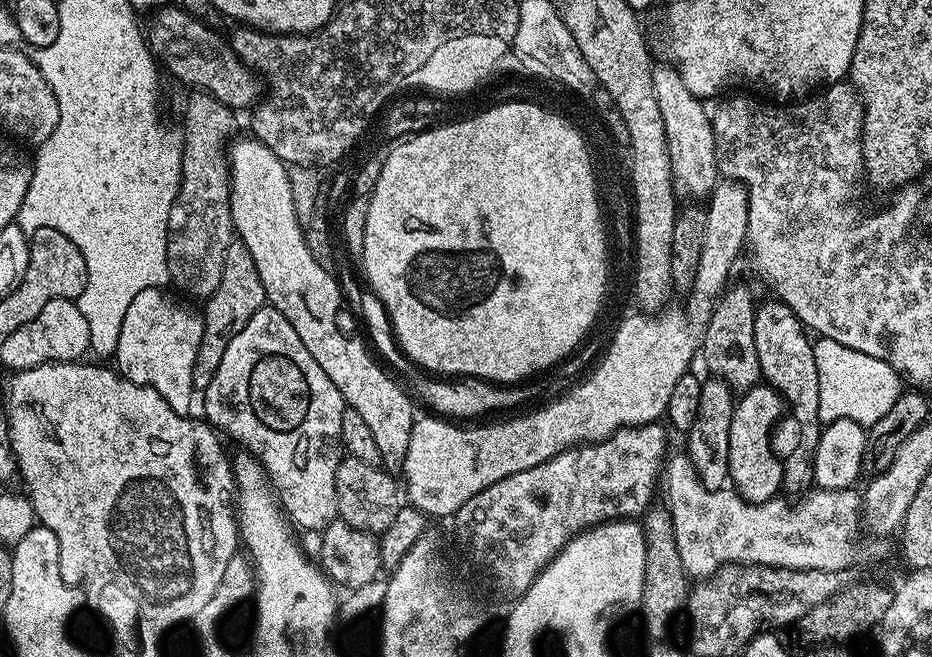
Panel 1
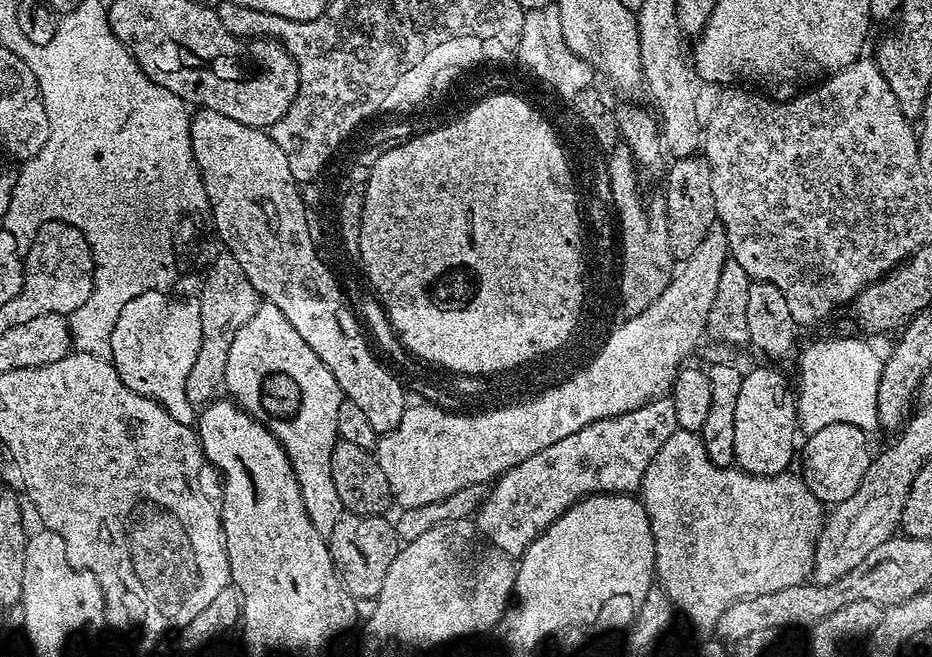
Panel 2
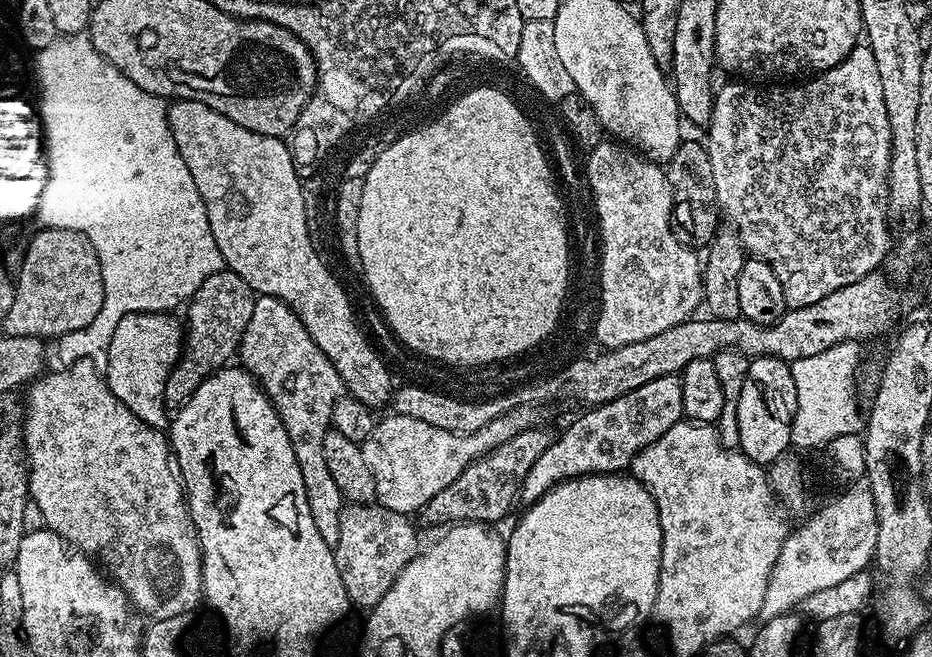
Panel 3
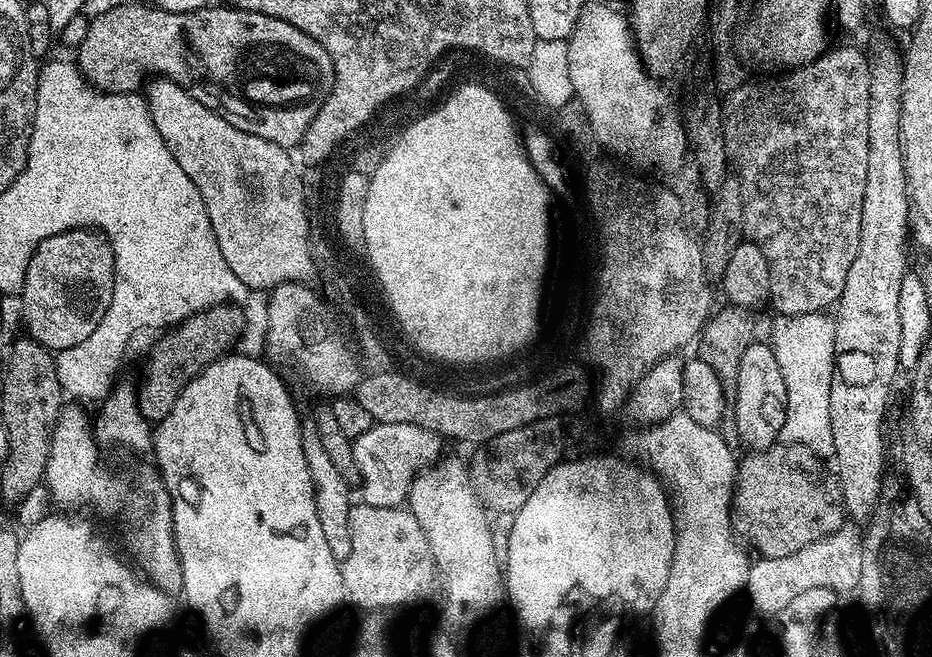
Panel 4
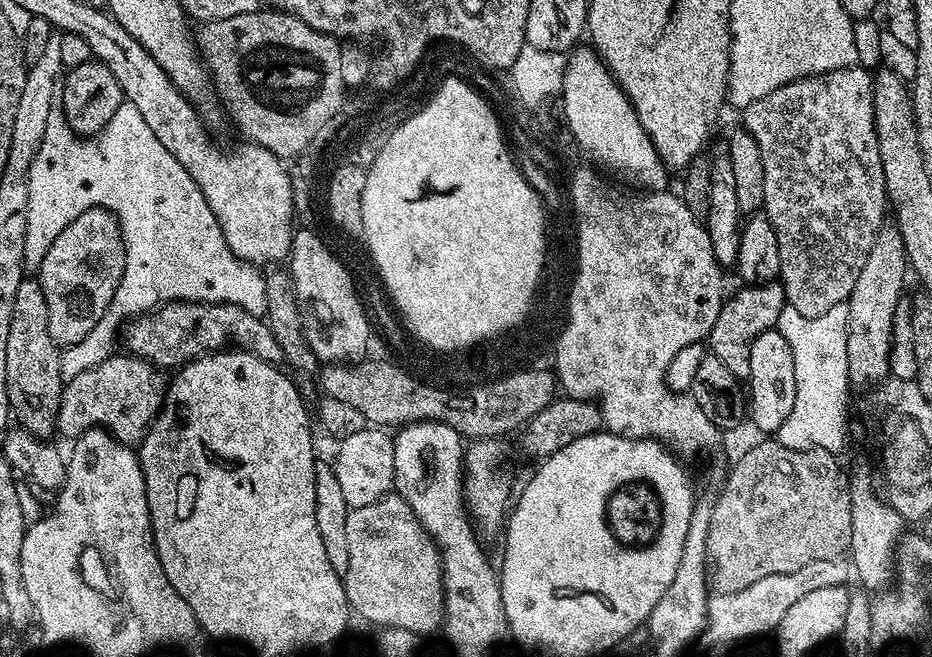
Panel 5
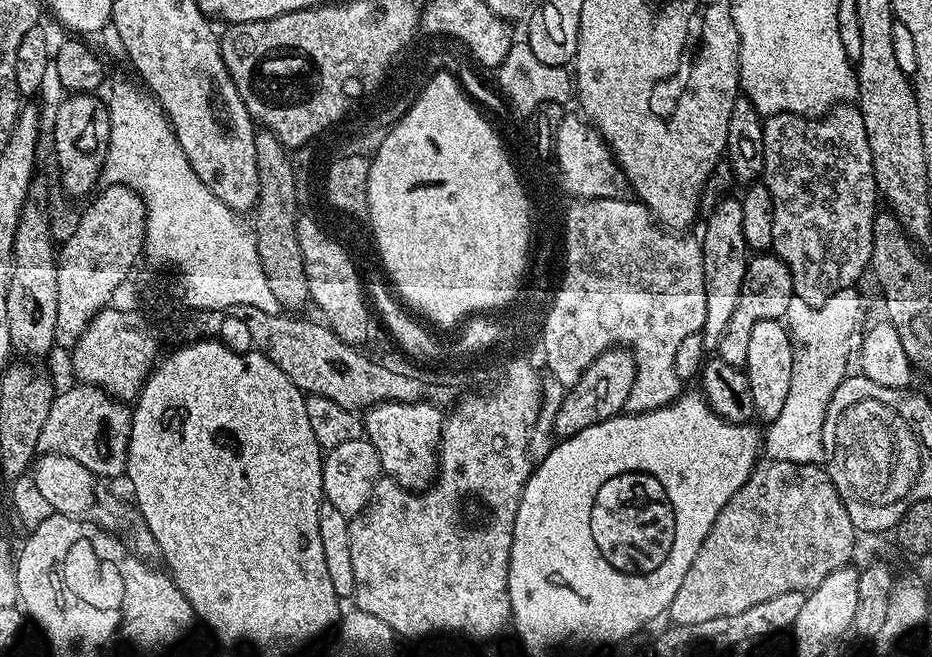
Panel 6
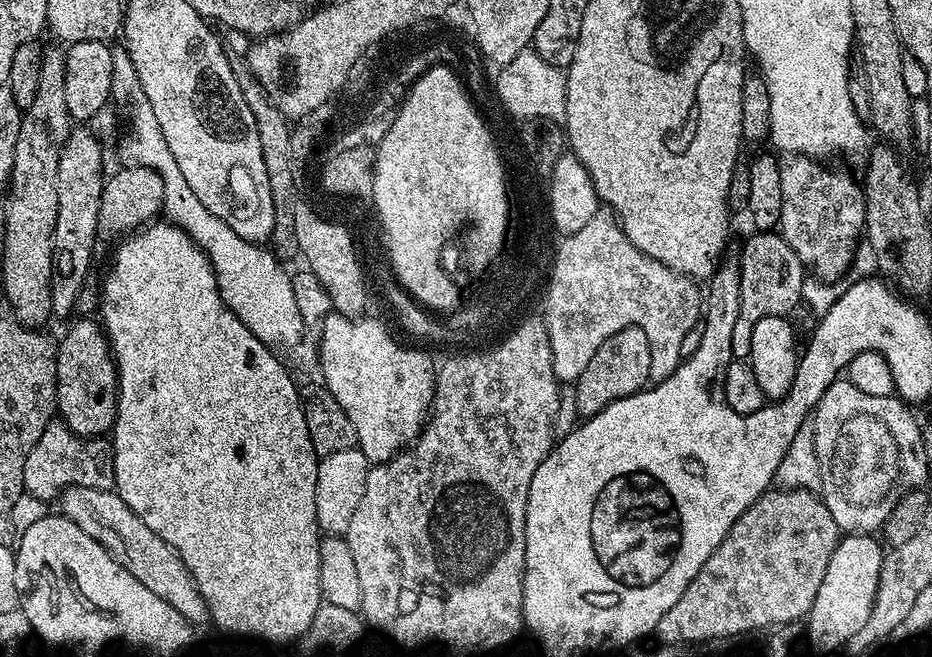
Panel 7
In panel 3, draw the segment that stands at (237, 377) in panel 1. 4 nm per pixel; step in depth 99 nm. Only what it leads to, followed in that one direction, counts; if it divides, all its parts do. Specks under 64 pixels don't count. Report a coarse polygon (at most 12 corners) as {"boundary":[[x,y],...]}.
{"boundary":[[257,295],[238,360],[290,434],[314,526],[345,501],[323,439],[346,392],[295,310]]}

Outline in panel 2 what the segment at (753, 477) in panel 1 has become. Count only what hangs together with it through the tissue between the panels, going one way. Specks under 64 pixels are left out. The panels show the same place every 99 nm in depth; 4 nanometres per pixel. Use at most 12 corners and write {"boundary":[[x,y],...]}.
{"boundary":[[776,368],[744,372],[735,467],[789,471],[796,392]]}

